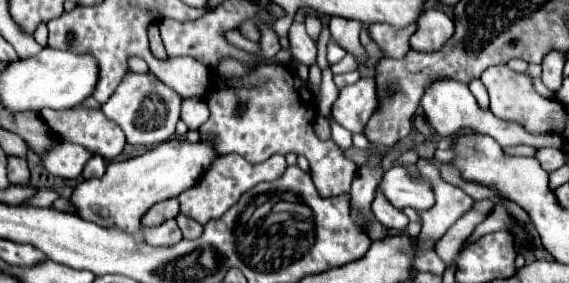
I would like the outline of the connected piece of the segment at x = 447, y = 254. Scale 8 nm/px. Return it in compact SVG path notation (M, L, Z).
M482 200L476 202L472 206L472 210L468 210L438 242L436 242L436 254L446 262L446 266L450 266L450 260L454 258L454 254L458 252L460 244L472 234L472 230L490 214L492 210L492 202Z

